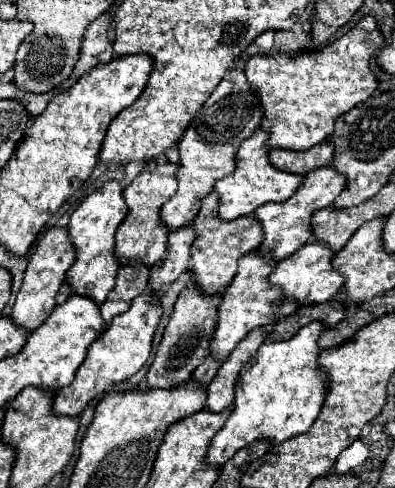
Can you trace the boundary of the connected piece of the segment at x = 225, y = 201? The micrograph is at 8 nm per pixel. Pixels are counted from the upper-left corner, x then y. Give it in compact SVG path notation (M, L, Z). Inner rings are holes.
M257 129L253 133L253 137L245 139L245 143L241 143L239 151L237 151L237 169L227 175L225 179L215 183L215 193L219 195L219 219L221 221L231 221L243 215L253 213L257 207L273 201L273 203L281 203L287 201L297 187L301 185L301 175L293 175L293 173L285 173L279 171L275 167L271 167L269 157L267 157L267 139L269 135L263 129Z

